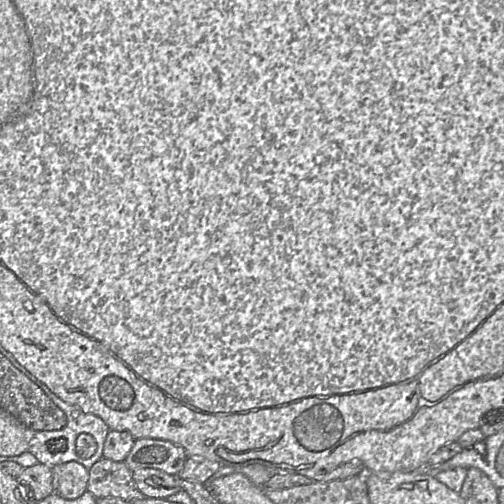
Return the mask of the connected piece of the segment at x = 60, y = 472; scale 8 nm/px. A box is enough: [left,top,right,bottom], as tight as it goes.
[52,461,89,499]

